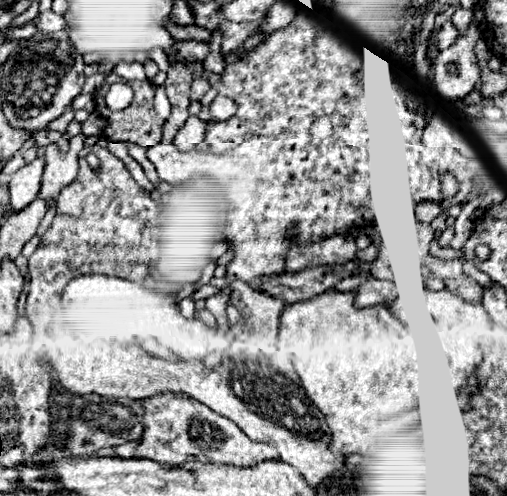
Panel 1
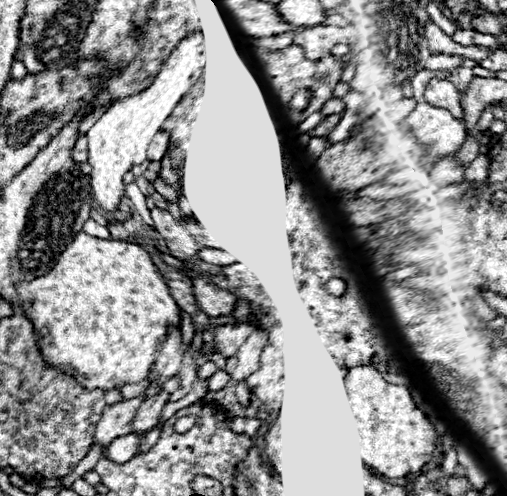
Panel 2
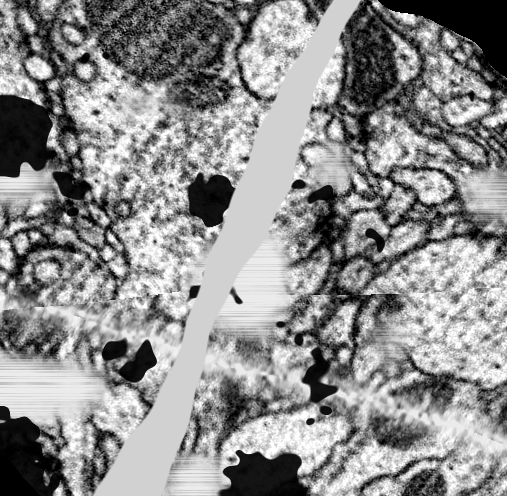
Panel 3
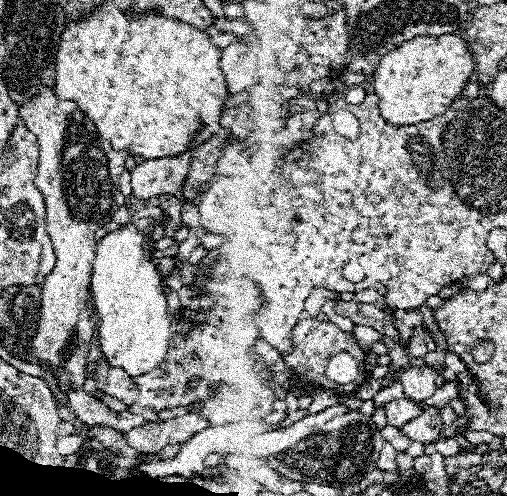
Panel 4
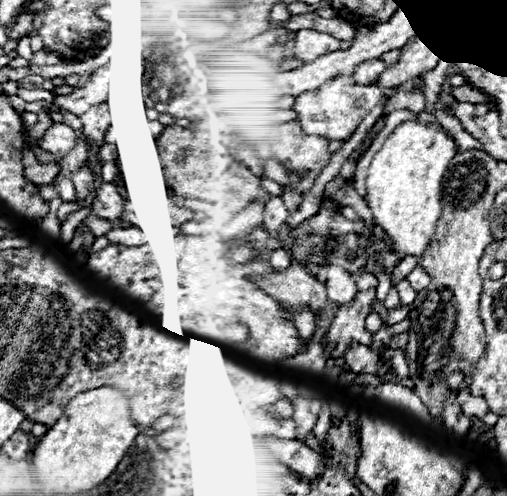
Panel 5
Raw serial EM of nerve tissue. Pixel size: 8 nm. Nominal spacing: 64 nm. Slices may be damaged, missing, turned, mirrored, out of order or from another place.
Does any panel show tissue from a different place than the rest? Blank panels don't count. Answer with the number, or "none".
none

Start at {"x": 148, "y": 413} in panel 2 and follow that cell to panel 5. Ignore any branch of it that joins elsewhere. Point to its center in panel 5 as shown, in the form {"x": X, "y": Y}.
{"x": 307, "y": 413}

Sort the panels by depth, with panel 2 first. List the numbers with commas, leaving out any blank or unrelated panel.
2, 1, 4, 3, 5

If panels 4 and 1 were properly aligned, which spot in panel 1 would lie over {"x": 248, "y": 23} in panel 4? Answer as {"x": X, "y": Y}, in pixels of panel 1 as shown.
{"x": 478, "y": 312}

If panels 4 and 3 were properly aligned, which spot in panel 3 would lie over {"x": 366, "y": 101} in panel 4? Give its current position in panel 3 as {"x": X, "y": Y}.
{"x": 322, "y": 122}

